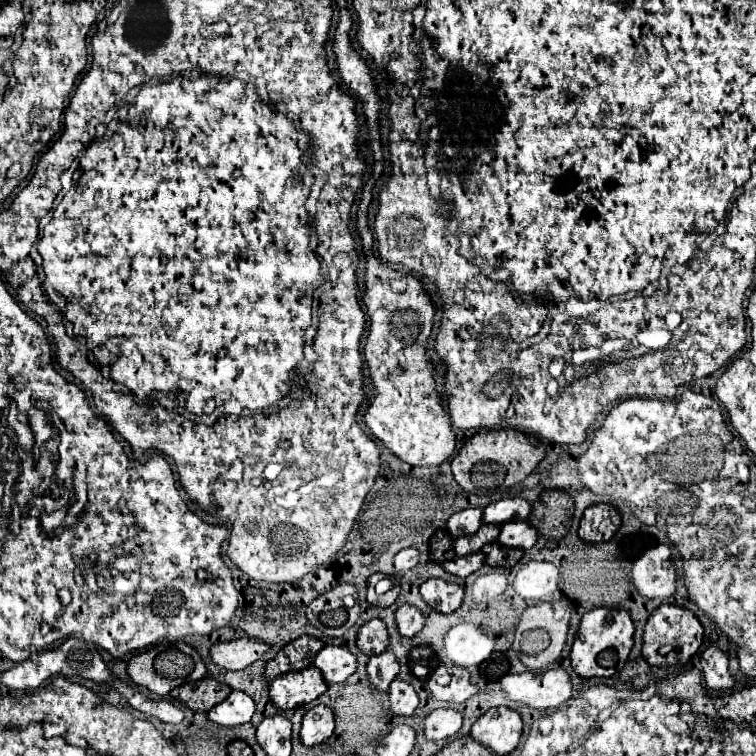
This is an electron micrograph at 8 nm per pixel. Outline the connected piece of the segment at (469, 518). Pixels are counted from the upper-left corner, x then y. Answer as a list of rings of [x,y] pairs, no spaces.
[[[469,508],[469,510],[461,510],[461,512],[455,512],[449,520],[447,520],[447,530],[453,538],[459,538],[459,536],[465,536],[465,534],[475,534],[479,530],[479,526],[483,524],[481,522],[481,514],[483,510],[481,508]]]

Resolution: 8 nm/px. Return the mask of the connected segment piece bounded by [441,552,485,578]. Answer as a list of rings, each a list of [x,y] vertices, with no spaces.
[[[477,552],[477,554],[471,554],[471,556],[463,556],[463,558],[453,558],[449,562],[443,562],[441,566],[443,566],[443,570],[465,578],[465,576],[473,574],[475,570],[479,570],[483,566],[483,562],[485,562],[483,554]]]

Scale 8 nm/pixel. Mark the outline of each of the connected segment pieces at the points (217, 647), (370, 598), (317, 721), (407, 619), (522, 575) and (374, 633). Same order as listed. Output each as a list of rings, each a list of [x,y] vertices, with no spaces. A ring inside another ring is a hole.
[[[243,636],[239,640],[229,642],[217,642],[209,648],[209,658],[213,664],[225,668],[225,670],[243,670],[255,660],[261,658],[263,652],[267,652],[269,646],[257,638]]]
[[[395,582],[391,590],[387,590],[385,594],[379,594],[379,596],[375,594],[375,590],[369,590],[369,592],[367,592],[367,602],[369,602],[371,606],[391,606],[391,604],[395,602],[397,594],[399,594],[399,584]]]
[[[317,704],[311,710],[305,712],[303,720],[301,720],[301,744],[303,746],[317,746],[321,742],[325,742],[335,730],[335,722],[333,722],[333,712],[323,706]]]
[[[403,604],[395,612],[395,622],[397,622],[399,634],[403,634],[405,638],[413,638],[423,628],[425,618],[423,618],[423,614],[415,606]]]
[[[529,562],[525,564],[515,580],[513,590],[529,602],[541,602],[549,598],[559,584],[559,570],[551,562]]]
[[[377,618],[375,620],[369,620],[365,622],[361,628],[359,628],[359,634],[357,634],[357,648],[367,654],[367,656],[373,656],[373,654],[379,654],[387,648],[389,644],[389,634],[387,634],[387,628],[383,622],[379,622]]]

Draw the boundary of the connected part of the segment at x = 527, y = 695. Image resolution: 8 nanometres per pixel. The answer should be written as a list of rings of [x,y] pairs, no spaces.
[[[547,670],[541,674],[515,674],[501,678],[501,690],[513,702],[531,706],[531,708],[559,708],[571,698],[571,682],[565,670]]]

